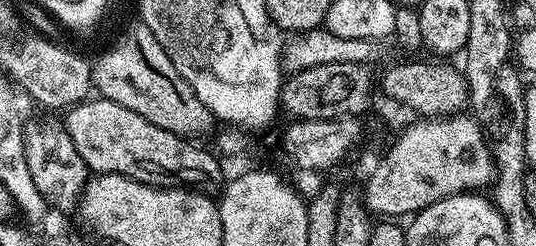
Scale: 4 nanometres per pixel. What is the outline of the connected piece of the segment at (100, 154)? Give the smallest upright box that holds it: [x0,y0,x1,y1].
[63,96,222,188]

